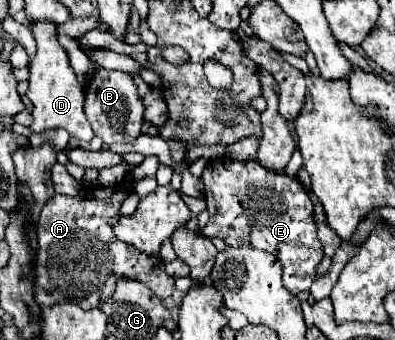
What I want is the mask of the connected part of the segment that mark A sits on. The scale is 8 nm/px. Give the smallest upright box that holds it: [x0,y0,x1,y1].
[35,184,175,310]

